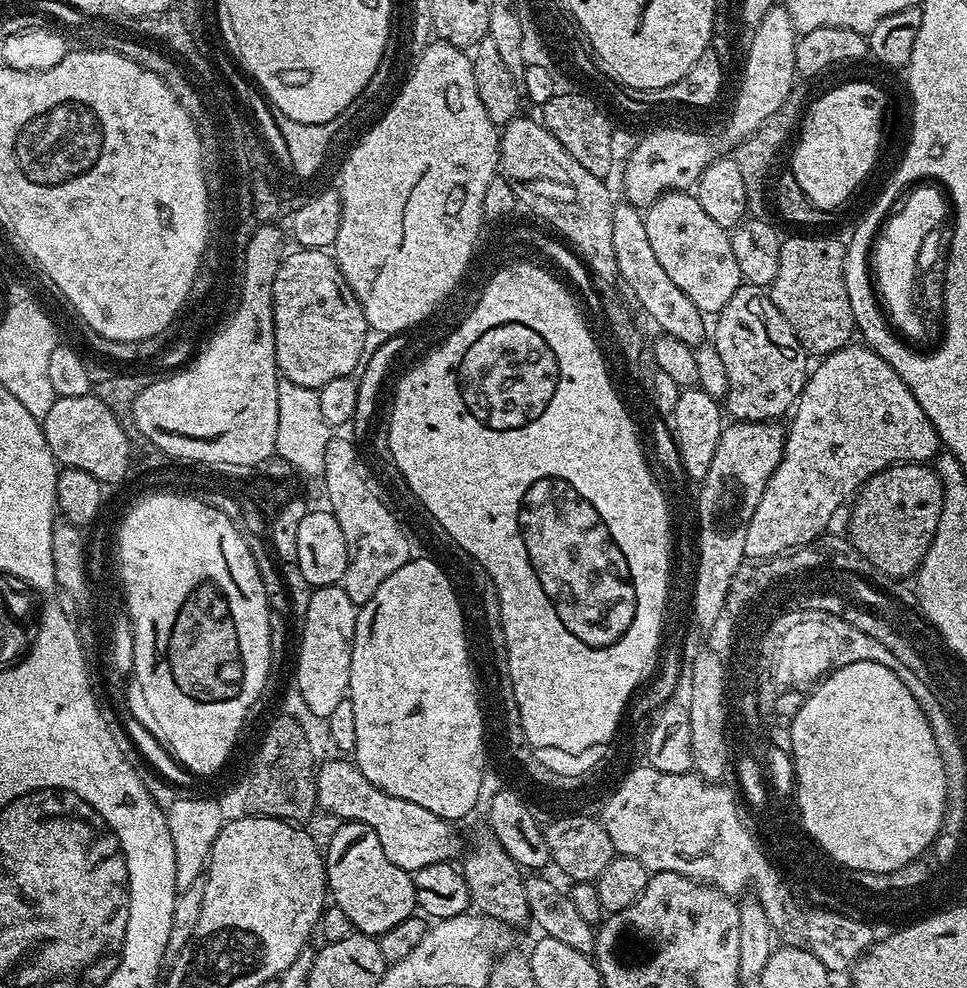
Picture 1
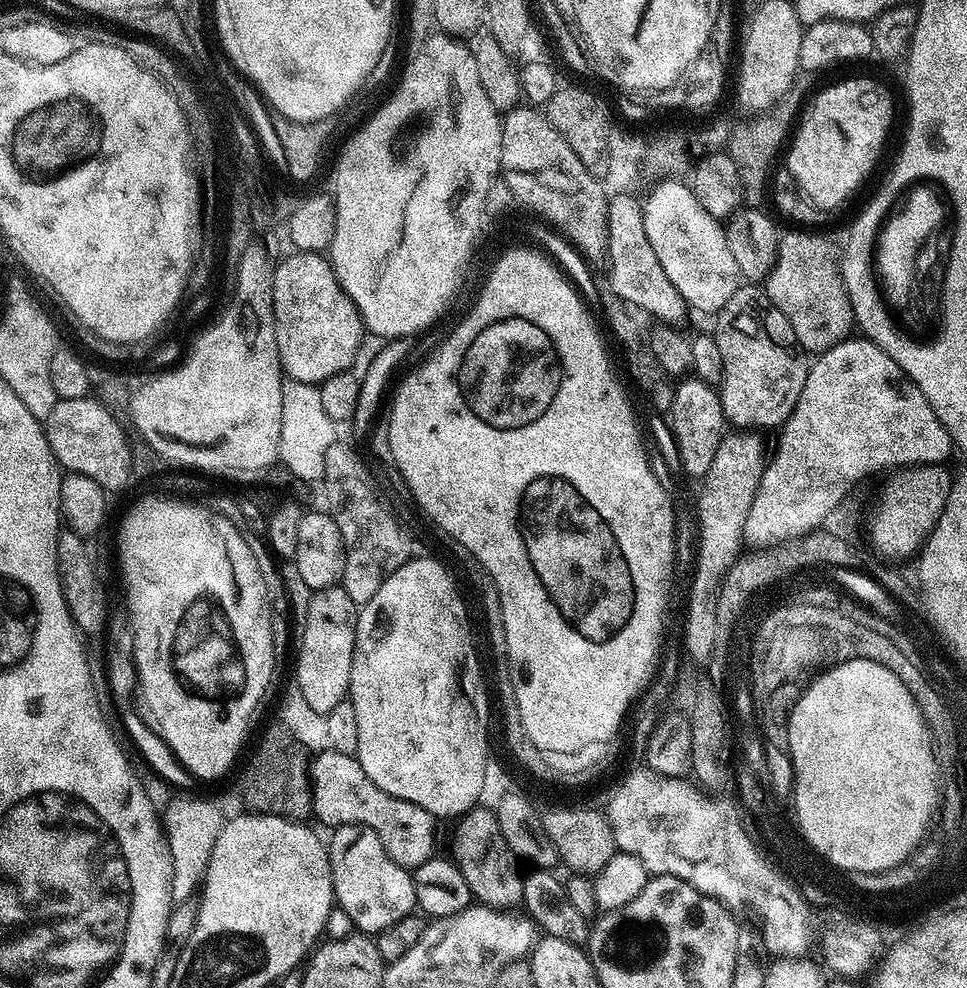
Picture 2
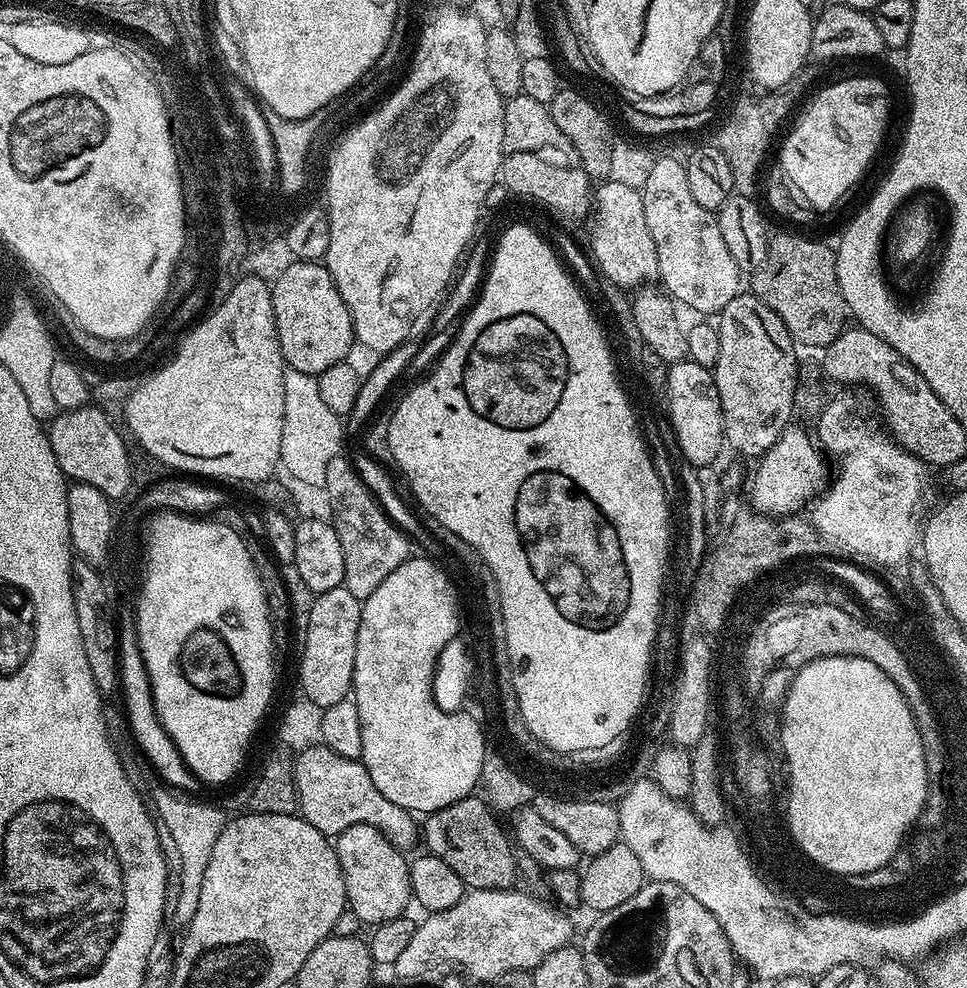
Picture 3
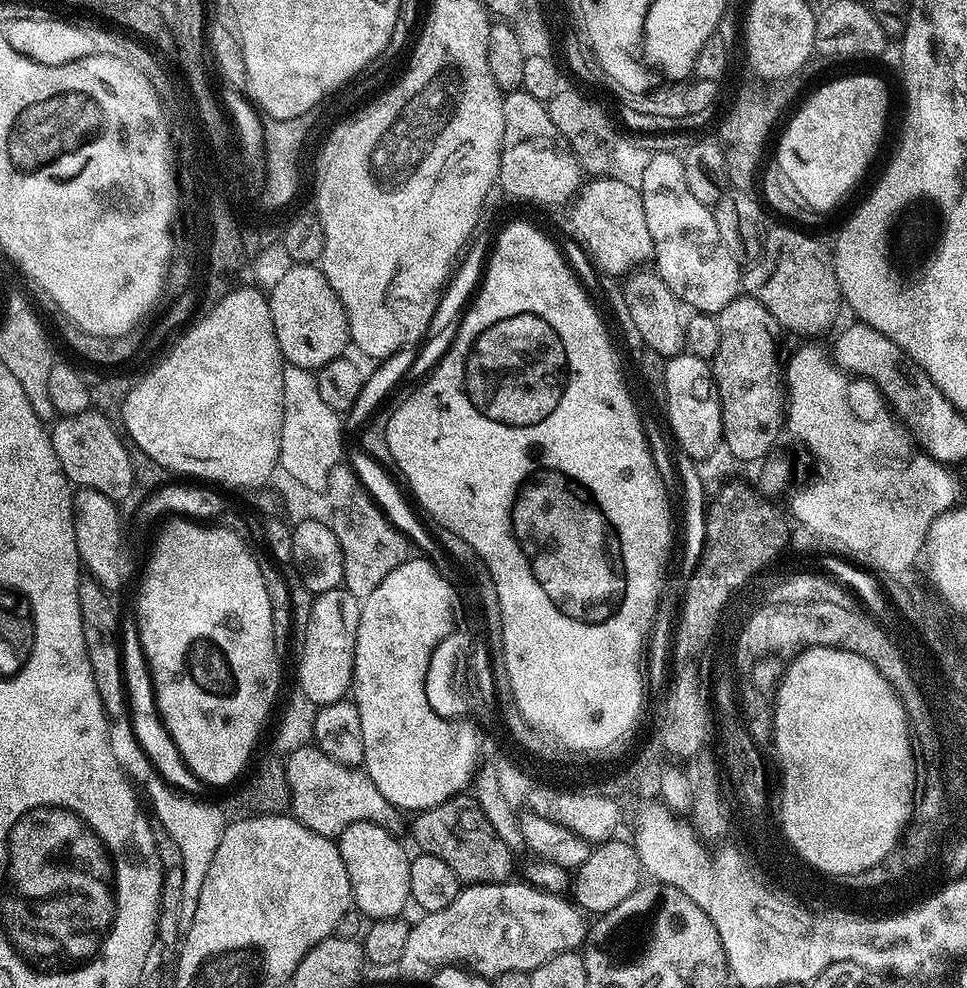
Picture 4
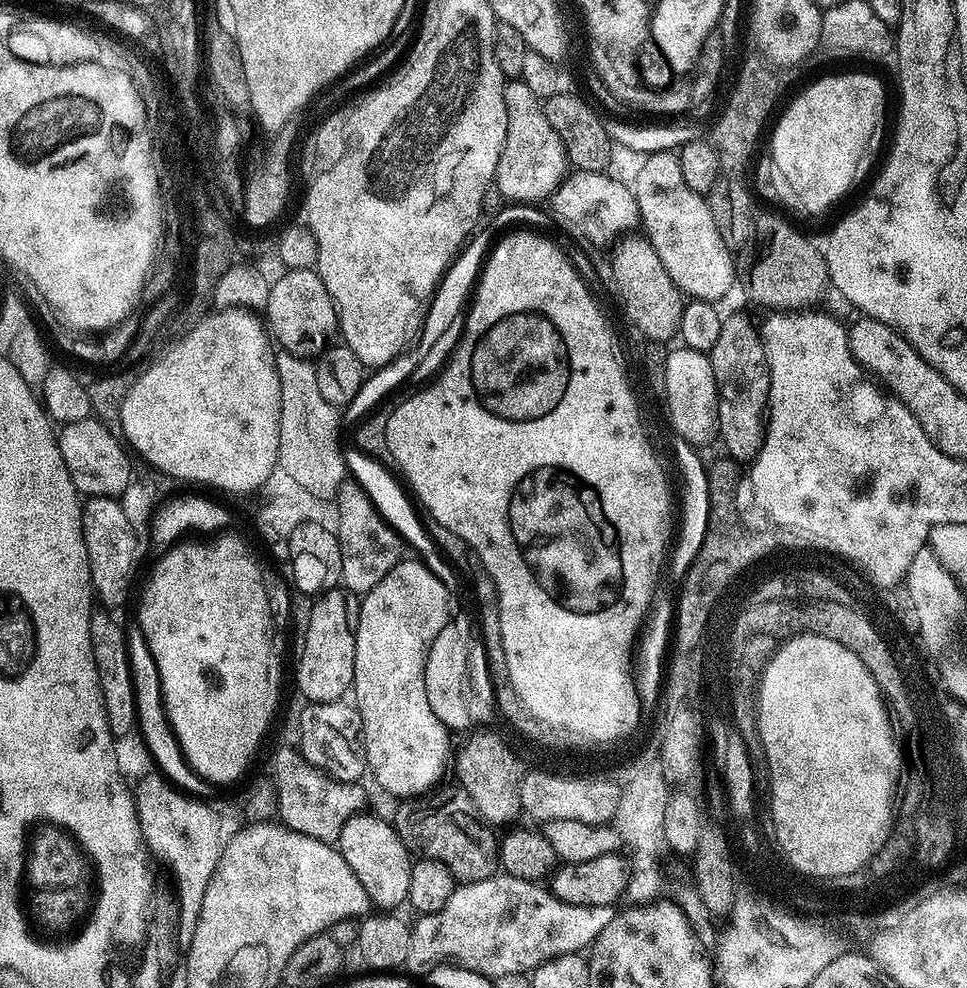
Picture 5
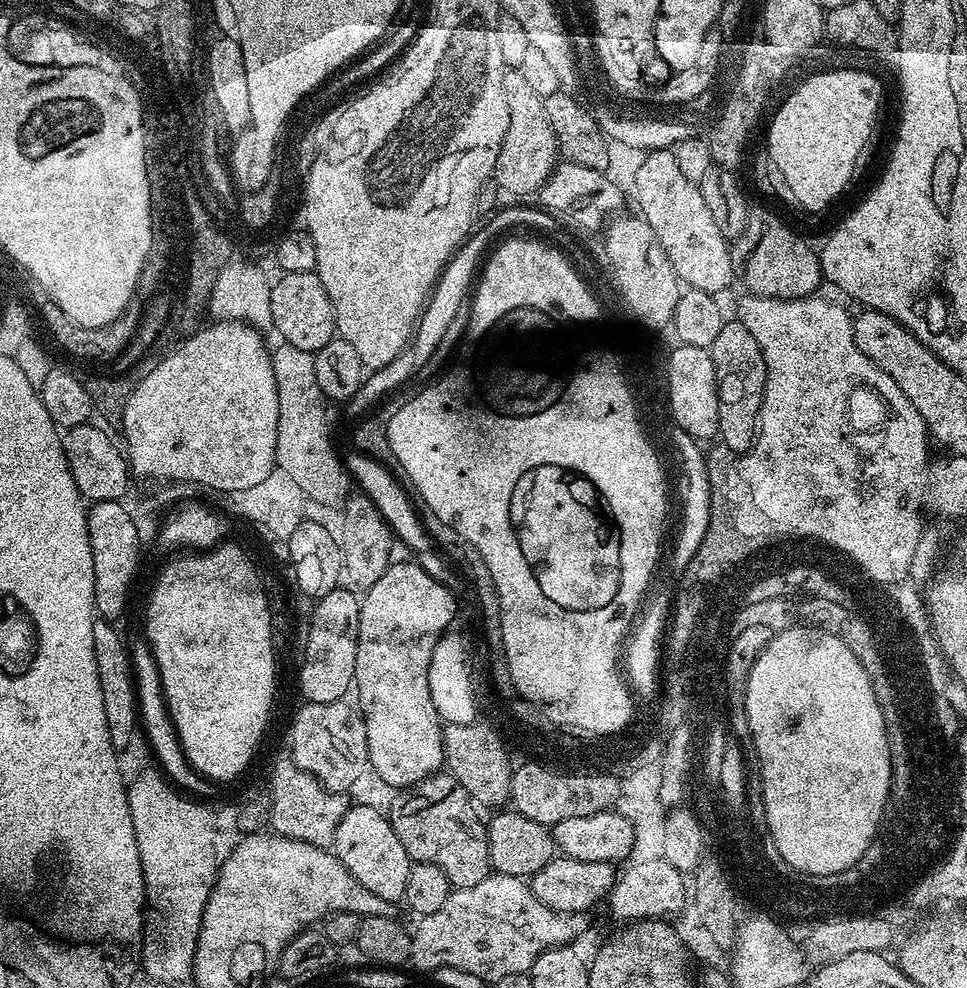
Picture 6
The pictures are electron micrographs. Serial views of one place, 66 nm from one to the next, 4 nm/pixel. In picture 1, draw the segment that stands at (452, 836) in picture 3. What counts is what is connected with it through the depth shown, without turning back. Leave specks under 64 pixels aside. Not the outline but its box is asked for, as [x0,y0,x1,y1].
[462,830,530,926]

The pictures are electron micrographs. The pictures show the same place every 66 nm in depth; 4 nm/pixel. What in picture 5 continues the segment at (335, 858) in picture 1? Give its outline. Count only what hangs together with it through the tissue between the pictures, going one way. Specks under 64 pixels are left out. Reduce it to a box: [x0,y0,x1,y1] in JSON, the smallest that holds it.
[338,814,414,910]

